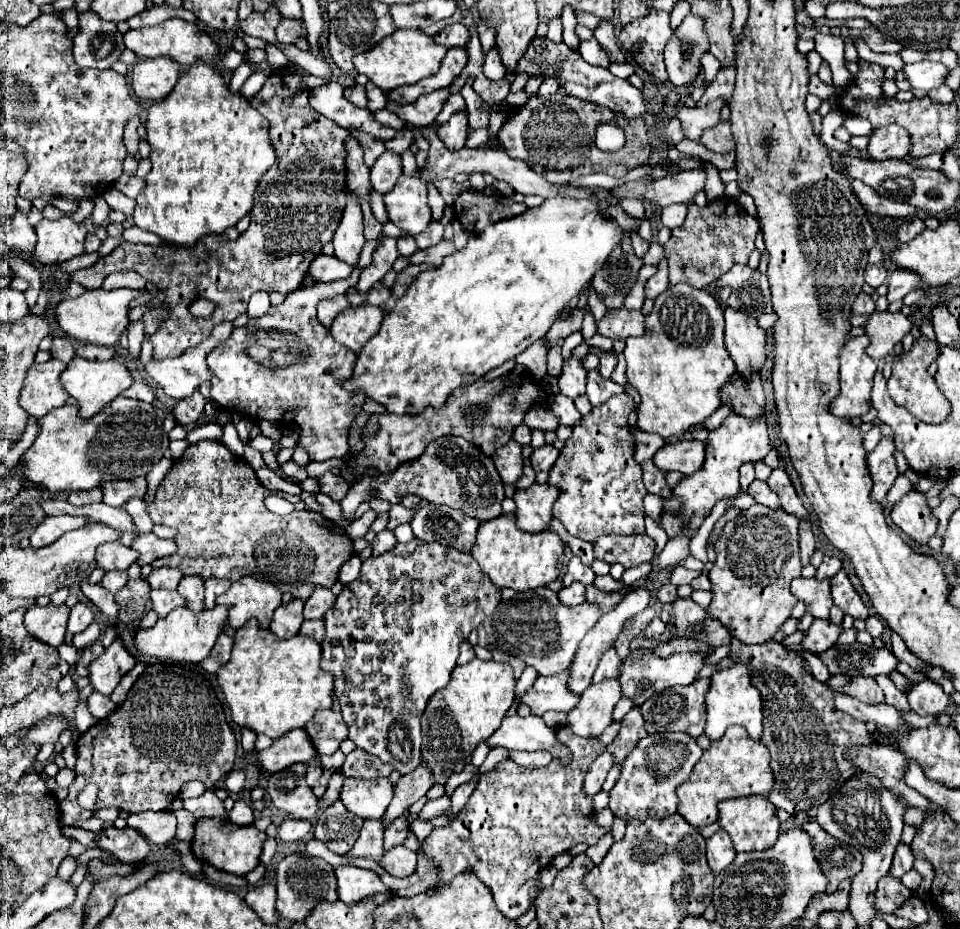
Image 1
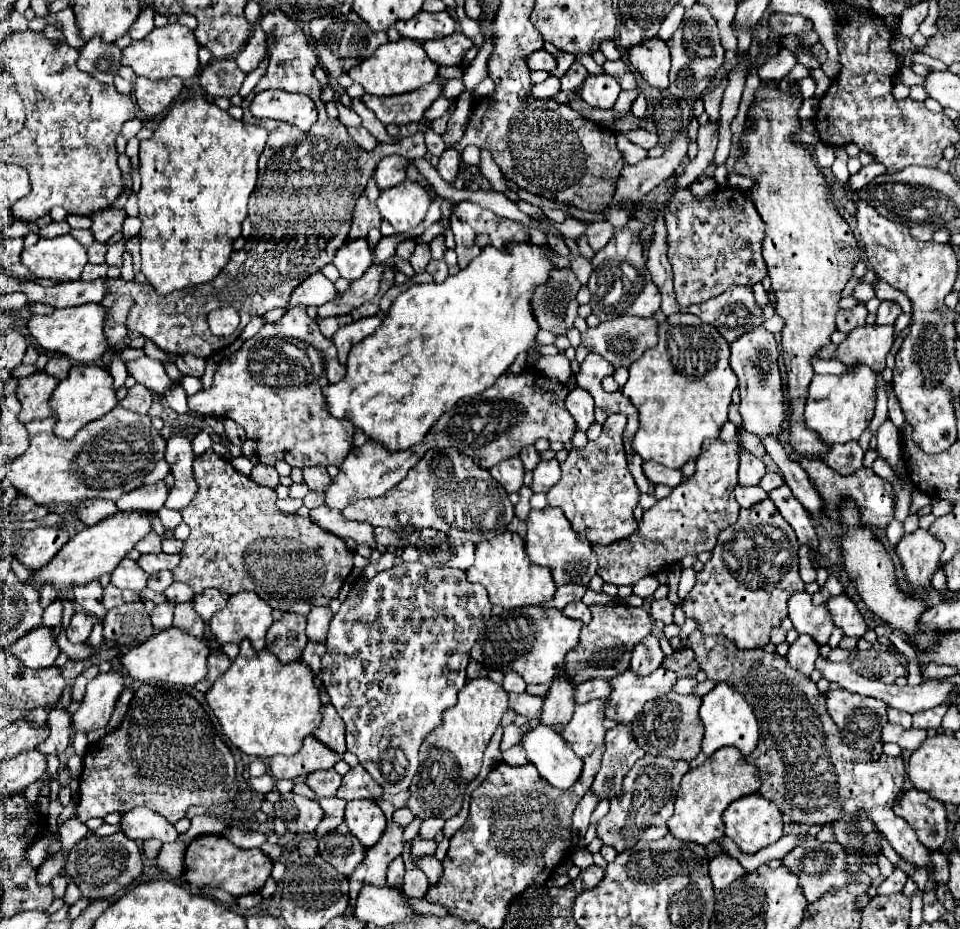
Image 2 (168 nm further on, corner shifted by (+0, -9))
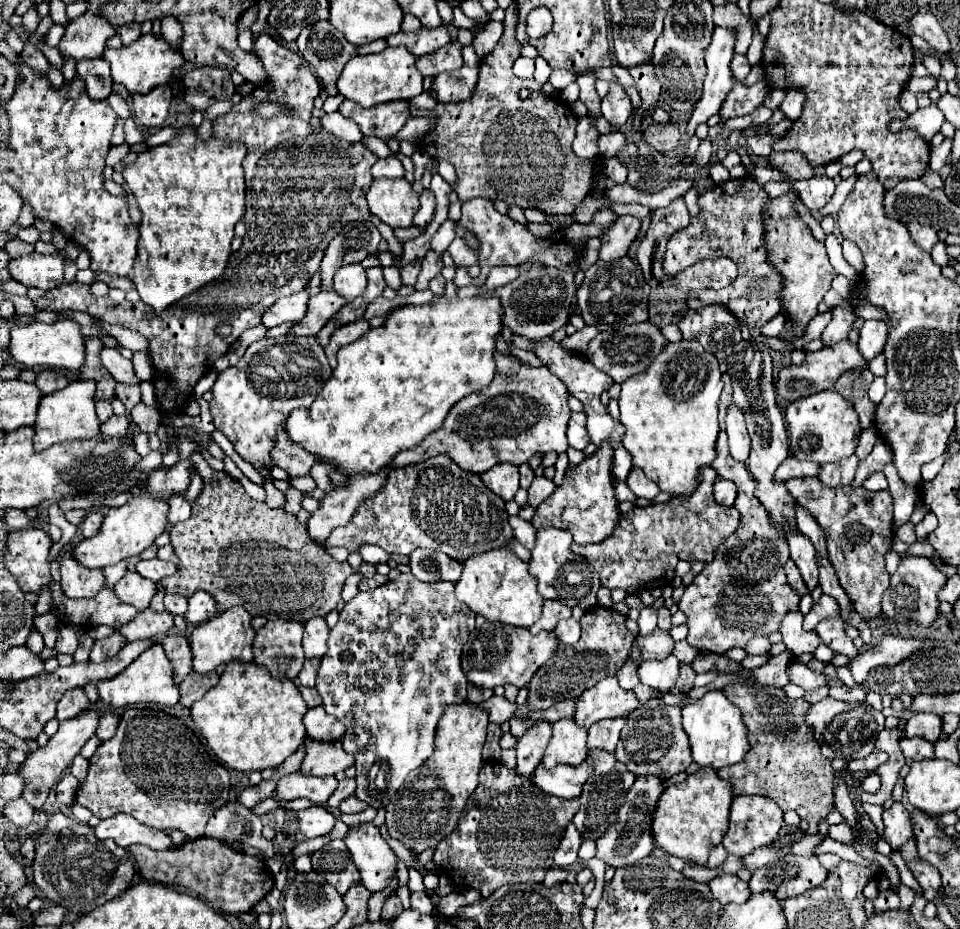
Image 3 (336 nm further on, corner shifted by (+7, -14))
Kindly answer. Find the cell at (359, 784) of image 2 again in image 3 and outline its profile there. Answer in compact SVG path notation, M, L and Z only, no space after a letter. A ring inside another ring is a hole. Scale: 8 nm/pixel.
M345 778L345 780L341 780L341 782L339 782L337 790L335 790L335 792L333 792L333 796L327 800L327 804L335 808L335 806L339 806L339 802L341 802L341 800L345 800L345 798L353 796L353 792L355 792L355 780L353 780L353 778Z

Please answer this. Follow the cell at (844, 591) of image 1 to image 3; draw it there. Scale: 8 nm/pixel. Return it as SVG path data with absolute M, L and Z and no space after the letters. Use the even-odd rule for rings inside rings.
M837 616L833 620L823 620L821 624L817 624L815 632L821 638L821 642L825 646L829 646L833 652L843 654L847 658L853 658L859 654L855 644L845 634L845 622L841 620L841 616Z

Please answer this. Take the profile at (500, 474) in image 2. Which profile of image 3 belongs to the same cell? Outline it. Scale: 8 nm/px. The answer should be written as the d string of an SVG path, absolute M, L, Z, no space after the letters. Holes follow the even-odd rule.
M497 464L481 474L483 484L503 500L513 500L519 490L519 468L513 464Z

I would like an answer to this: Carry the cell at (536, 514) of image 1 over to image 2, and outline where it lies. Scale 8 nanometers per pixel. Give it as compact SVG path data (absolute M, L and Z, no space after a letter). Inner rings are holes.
M544 507L544 509L530 509L526 517L526 551L536 565L550 565L554 583L564 585L568 581L572 583L584 583L588 585L592 575L596 575L596 557L592 553L592 545L586 539L578 539L578 535L572 531L568 519L564 517L564 511L560 507Z

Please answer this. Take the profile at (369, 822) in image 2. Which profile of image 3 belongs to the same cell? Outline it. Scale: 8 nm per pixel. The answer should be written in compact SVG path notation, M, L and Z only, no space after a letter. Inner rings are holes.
M369 822L357 830L349 830L345 844L361 872L365 888L371 894L385 890L397 874L397 856L381 836L379 828Z

